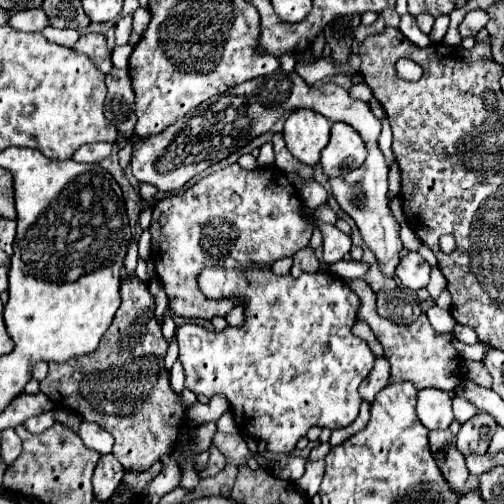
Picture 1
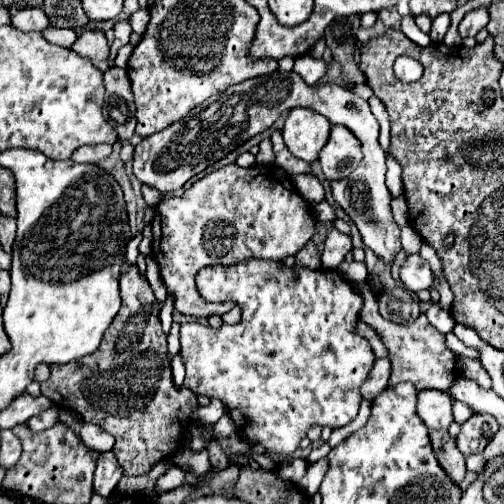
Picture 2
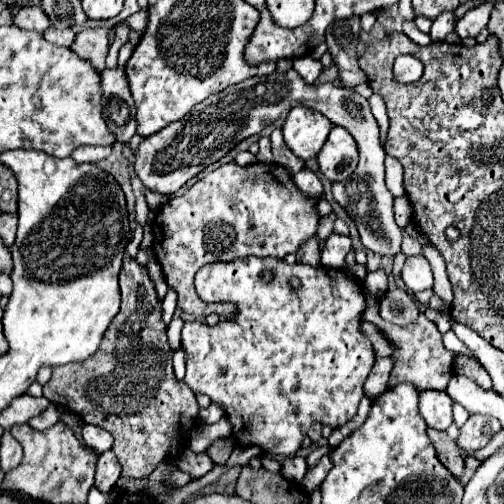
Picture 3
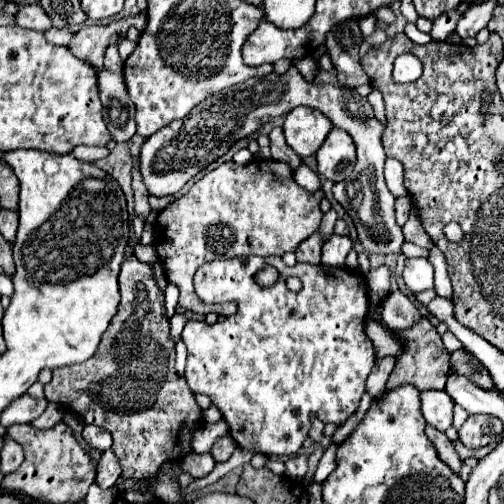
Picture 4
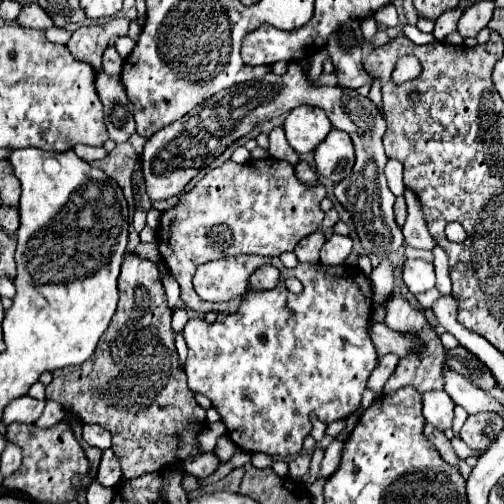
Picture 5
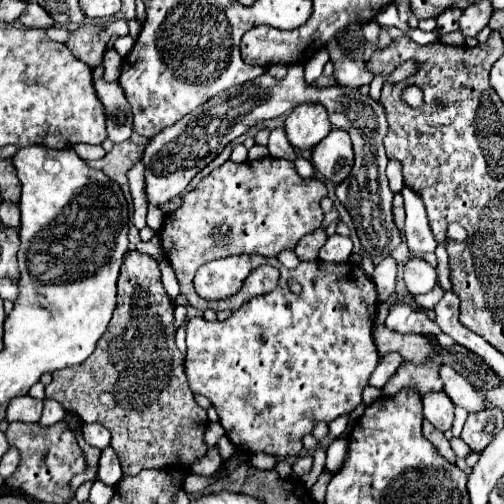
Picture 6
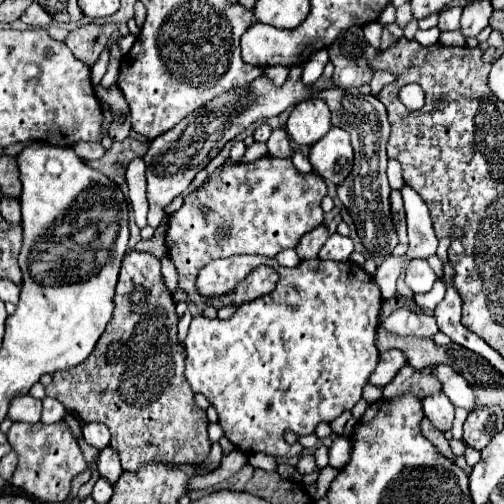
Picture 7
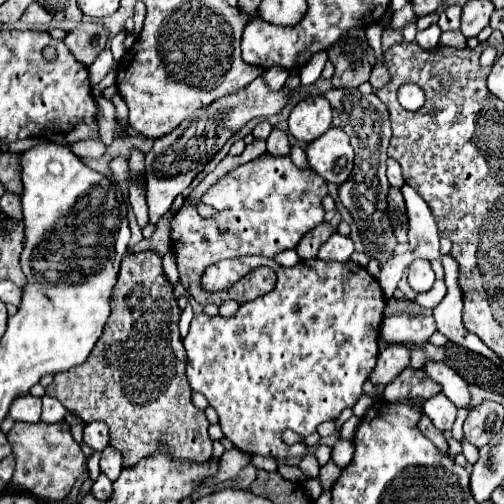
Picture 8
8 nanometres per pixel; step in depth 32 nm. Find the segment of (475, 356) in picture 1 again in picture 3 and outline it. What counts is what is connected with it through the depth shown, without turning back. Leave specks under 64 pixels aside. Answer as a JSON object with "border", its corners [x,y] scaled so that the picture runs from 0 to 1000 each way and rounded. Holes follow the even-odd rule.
{"border":[[[893,655],[893,659],[885,659],[881,663],[881,687],[893,694],[893,698],[901,698],[901,702],[909,702],[909,698],[917,698],[917,702],[933,702],[937,706],[937,698],[901,667],[901,659]]]}

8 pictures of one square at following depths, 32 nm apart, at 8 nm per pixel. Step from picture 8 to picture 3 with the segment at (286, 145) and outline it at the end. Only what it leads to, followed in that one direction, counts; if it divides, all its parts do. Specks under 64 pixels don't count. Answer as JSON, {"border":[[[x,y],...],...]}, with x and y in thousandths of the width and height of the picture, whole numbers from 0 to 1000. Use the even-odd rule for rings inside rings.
{"border":[[[544,254],[544,262],[536,266],[540,278],[540,306],[544,306],[544,321],[548,325],[563,325],[579,345],[587,345],[595,333],[603,333],[603,317],[595,317],[563,282],[560,258]]]}

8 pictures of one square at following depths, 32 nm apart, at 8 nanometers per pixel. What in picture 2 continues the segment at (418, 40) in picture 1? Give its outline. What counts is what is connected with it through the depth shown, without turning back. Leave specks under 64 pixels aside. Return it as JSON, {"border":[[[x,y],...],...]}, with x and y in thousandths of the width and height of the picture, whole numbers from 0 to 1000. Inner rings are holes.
{"border":[[[810,32],[810,36],[798,40],[798,63],[802,63],[821,87],[829,87],[829,91],[849,91],[849,87],[857,83],[853,71],[841,67],[841,63],[825,52],[825,44],[821,44],[817,32]]]}

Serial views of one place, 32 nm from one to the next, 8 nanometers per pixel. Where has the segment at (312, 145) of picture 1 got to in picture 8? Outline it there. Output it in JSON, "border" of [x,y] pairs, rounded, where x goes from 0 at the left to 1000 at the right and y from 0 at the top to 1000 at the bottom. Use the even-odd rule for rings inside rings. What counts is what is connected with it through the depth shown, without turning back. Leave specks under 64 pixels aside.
{"border":[[[643,190],[595,198],[571,234],[571,258],[591,282],[619,282],[659,250],[659,214]]]}

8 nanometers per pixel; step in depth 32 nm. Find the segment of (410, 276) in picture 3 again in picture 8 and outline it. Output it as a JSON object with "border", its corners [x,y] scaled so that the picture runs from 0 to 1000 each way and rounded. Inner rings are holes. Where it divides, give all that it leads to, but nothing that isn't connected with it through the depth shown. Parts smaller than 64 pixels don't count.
{"border":[[[821,516],[810,532],[810,563],[825,575],[825,579],[849,579],[861,563],[865,548],[861,536],[853,528],[853,520],[845,516]]]}

